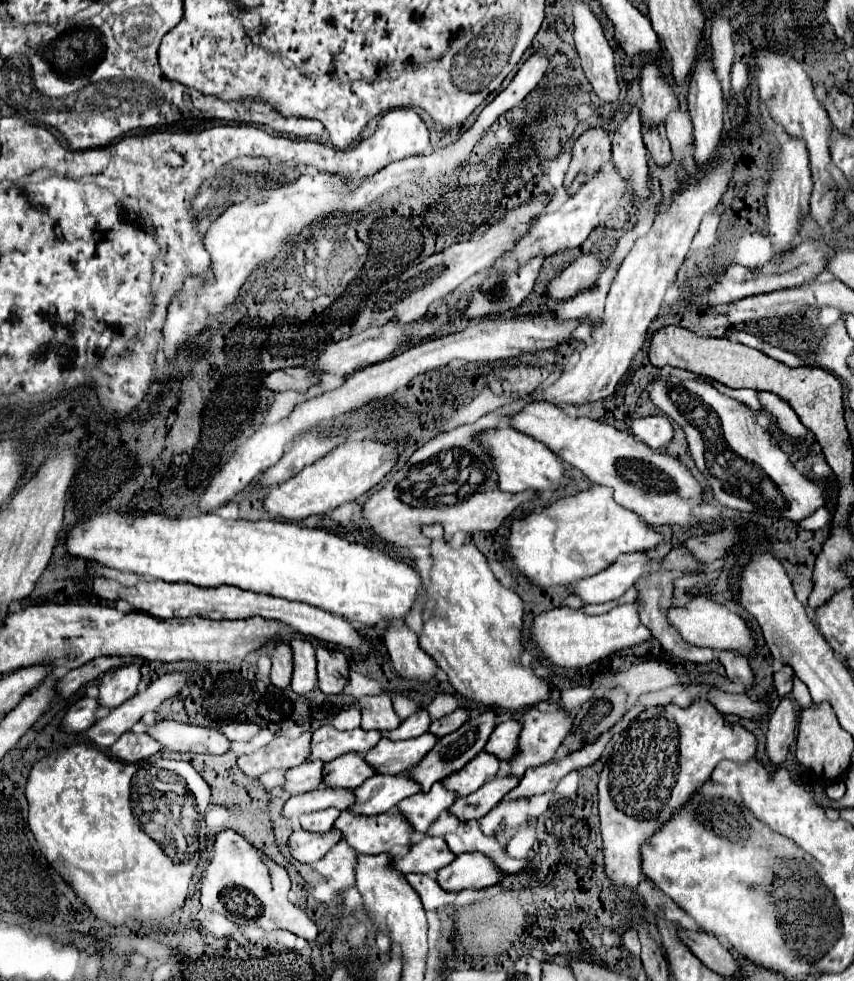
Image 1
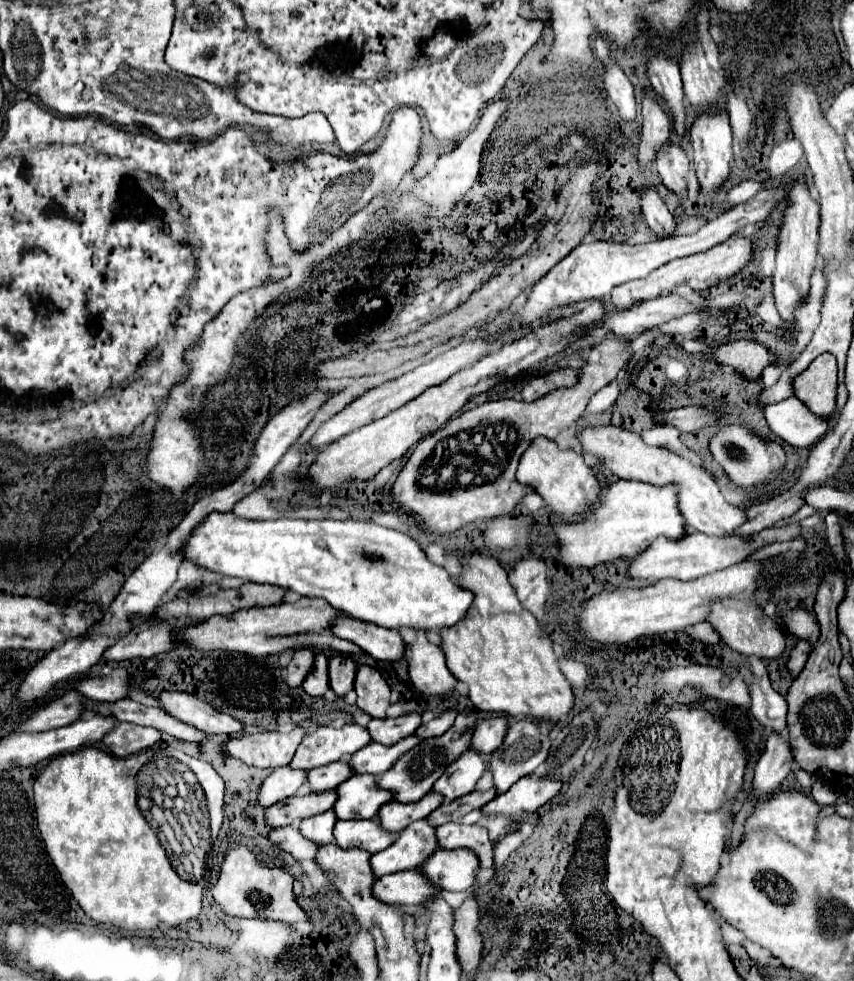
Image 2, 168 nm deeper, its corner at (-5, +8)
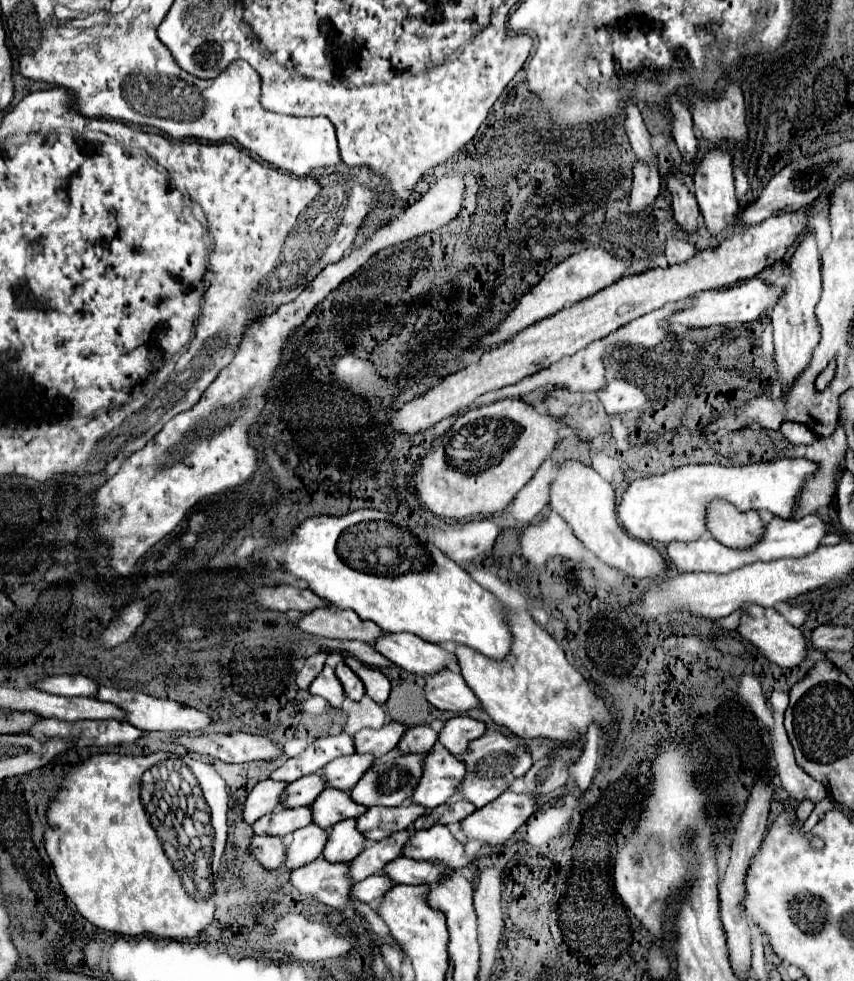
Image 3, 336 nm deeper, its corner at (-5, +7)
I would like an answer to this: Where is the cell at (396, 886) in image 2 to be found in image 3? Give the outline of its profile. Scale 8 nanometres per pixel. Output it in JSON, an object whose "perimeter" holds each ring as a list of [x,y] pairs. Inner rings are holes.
{"perimeter":[[[385,874],[369,876],[363,882],[355,882],[353,884],[351,898],[353,900],[361,900],[361,902],[379,900],[379,898],[385,896],[385,892],[389,892],[389,888],[393,888],[393,882],[389,878],[385,878]]]}

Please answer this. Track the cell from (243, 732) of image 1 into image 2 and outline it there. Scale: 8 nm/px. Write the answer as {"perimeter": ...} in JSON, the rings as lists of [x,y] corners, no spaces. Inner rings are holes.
{"perimeter":[[[161,691],[157,695],[159,707],[175,717],[181,723],[187,723],[203,733],[239,733],[243,731],[243,723],[235,721],[229,715],[219,713],[209,703],[197,699],[195,695],[183,693],[183,691]]]}

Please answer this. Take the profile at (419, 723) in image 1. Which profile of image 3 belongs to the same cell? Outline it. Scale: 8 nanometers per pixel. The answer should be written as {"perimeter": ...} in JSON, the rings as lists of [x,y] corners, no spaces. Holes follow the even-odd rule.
{"perimeter":[[[389,722],[379,730],[363,728],[353,736],[355,738],[355,748],[357,748],[359,754],[371,752],[375,756],[383,756],[383,754],[391,752],[393,748],[397,748],[405,730],[407,730],[407,726],[397,724],[397,722]]]}

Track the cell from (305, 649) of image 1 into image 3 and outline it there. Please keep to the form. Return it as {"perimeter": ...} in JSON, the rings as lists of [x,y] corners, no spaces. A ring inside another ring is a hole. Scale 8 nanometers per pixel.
{"perimeter":[[[325,666],[321,670],[321,674],[311,682],[309,692],[325,698],[333,706],[341,706],[341,702],[345,698],[345,692],[341,688],[341,682],[337,680],[337,676],[335,676],[335,672],[333,672],[331,666]]]}

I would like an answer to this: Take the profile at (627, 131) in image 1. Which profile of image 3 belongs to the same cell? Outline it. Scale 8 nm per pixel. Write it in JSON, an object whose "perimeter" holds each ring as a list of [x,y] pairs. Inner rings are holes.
{"perimeter":[[[669,236],[667,238],[667,242],[665,242],[665,256],[667,256],[669,264],[677,264],[677,262],[689,260],[689,258],[693,258],[693,254],[697,254],[695,244],[691,244],[687,240],[681,240],[677,236]]]}

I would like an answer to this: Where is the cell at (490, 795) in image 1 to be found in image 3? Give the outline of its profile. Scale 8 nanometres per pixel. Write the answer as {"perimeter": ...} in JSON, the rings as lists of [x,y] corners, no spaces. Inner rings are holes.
{"perimeter":[[[459,800],[455,804],[441,804],[433,810],[427,810],[427,814],[417,818],[413,826],[415,826],[415,830],[427,830],[427,828],[431,828],[439,822],[441,824],[451,824],[451,822],[467,818],[473,810],[475,810],[475,806],[469,800]]]}

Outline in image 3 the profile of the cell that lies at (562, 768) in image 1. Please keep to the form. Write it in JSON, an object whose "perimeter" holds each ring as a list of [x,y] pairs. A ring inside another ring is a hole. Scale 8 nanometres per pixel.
{"perimeter":[[[507,790],[487,806],[467,816],[461,826],[469,840],[479,840],[495,846],[509,840],[511,834],[537,810],[539,804],[533,794],[515,794]]]}

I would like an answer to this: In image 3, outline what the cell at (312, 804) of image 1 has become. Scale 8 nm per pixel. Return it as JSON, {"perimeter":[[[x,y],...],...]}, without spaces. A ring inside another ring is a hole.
{"perimeter":[[[279,806],[275,812],[265,814],[253,824],[255,834],[267,834],[267,836],[287,836],[295,832],[297,828],[303,828],[305,824],[311,824],[313,820],[313,808],[311,806]]]}

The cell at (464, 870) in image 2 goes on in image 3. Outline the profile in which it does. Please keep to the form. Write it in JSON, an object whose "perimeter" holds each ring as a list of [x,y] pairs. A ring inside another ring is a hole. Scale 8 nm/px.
{"perimeter":[[[401,856],[397,860],[393,860],[393,864],[385,866],[385,874],[395,882],[395,884],[437,884],[445,874],[447,874],[447,866],[443,864],[435,864],[435,862],[427,862],[427,860],[411,860],[407,856]]]}

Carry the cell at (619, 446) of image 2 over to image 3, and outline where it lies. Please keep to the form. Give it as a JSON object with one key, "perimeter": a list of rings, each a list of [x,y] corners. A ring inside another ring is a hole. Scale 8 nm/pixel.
{"perimeter":[[[725,500],[709,502],[705,520],[711,536],[729,548],[749,548],[761,538],[765,526],[755,510],[739,512]]]}

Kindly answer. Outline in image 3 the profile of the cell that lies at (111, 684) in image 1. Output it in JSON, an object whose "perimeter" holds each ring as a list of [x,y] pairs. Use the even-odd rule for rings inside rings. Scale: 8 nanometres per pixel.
{"perimeter":[[[49,676],[45,680],[41,680],[35,688],[45,690],[49,694],[57,694],[57,696],[87,696],[87,698],[95,698],[99,686],[87,678],[87,676]]]}

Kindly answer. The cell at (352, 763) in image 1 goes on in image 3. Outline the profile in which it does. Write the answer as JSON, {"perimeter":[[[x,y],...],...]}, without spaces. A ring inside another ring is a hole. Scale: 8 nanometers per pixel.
{"perimeter":[[[321,774],[303,776],[301,780],[295,780],[293,784],[287,786],[285,796],[281,796],[281,802],[291,808],[313,804],[315,798],[325,790],[325,786],[327,786],[327,780],[323,780]]]}

